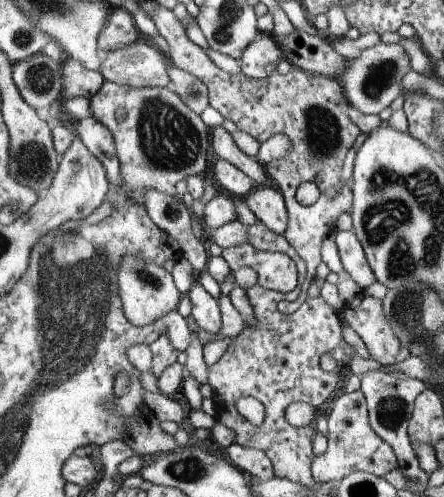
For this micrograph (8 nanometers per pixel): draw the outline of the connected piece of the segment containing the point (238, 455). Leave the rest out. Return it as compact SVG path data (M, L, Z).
M233 442L226 448L226 455L232 460L238 469L255 478L264 481L273 480L273 464L264 450L251 447L242 447Z

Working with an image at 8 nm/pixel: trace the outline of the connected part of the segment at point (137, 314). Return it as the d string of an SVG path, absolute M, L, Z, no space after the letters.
M127 255L123 259L119 271L120 293L124 304L124 313L131 324L135 326L151 326L159 318L167 316L171 310L175 310L181 302L183 293L175 286L175 279L165 268L158 264L149 263L145 259L133 255Z

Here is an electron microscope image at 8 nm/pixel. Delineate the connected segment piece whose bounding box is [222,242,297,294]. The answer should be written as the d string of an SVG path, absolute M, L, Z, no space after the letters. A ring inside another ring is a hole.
M249 242L238 247L224 249L222 255L233 273L245 266L254 269L256 284L265 289L285 294L296 286L296 267L287 254L259 250Z

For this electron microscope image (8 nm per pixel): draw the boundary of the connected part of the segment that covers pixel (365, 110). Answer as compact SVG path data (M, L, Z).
M382 41L365 50L358 59L349 61L348 69L338 80L343 84L348 100L353 108L363 114L379 114L390 106L390 102L399 94L401 77L410 69L409 58L399 44L385 44Z

